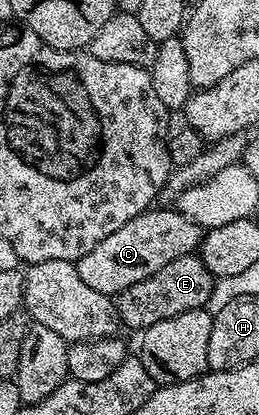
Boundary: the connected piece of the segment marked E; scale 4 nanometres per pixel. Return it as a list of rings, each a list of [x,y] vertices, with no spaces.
[[[197,253],[180,256],[180,260],[172,260],[172,264],[164,264],[160,272],[152,272],[148,280],[140,280],[140,284],[132,284],[132,288],[124,288],[124,292],[113,299],[114,312],[123,327],[131,326],[135,332],[141,332],[152,324],[160,324],[160,320],[180,316],[180,312],[203,309],[210,301],[215,281]]]

